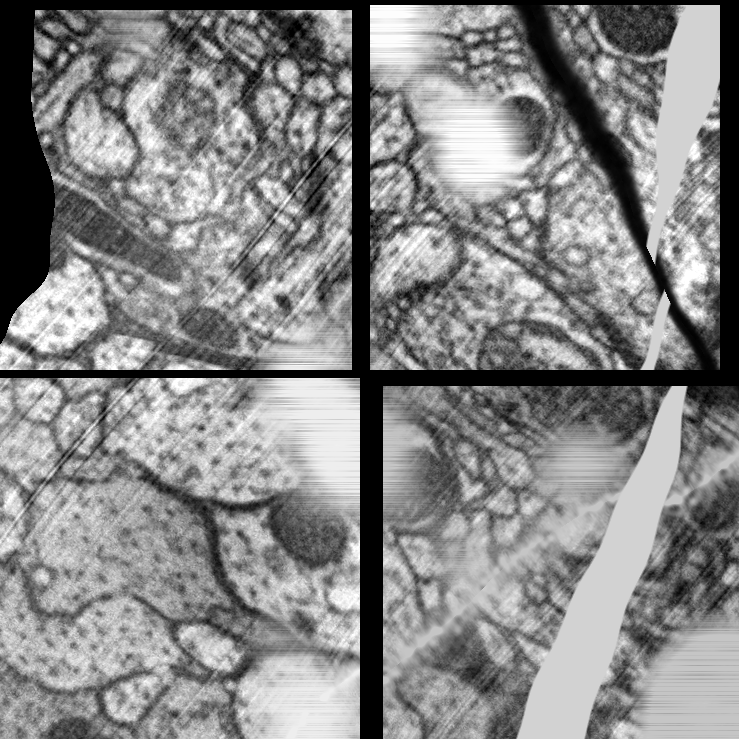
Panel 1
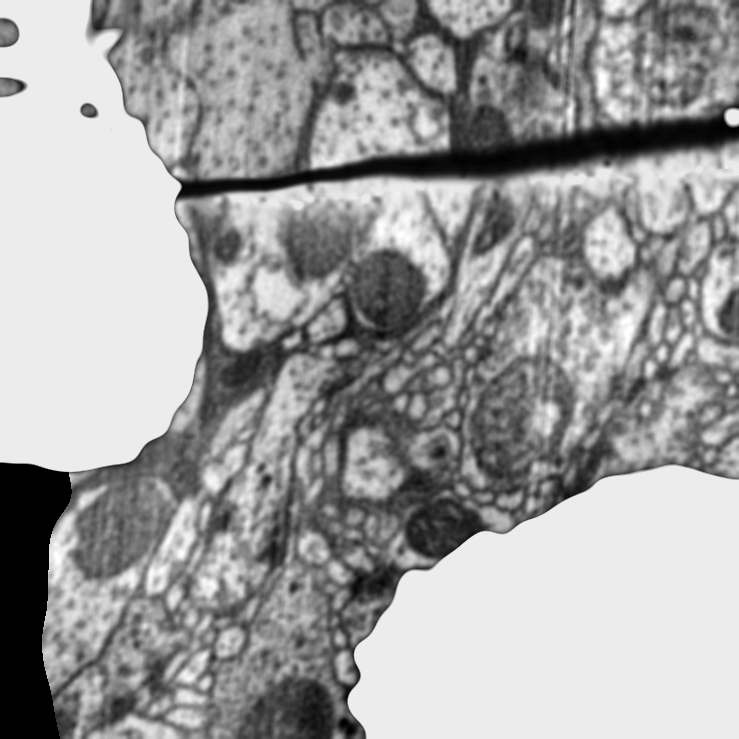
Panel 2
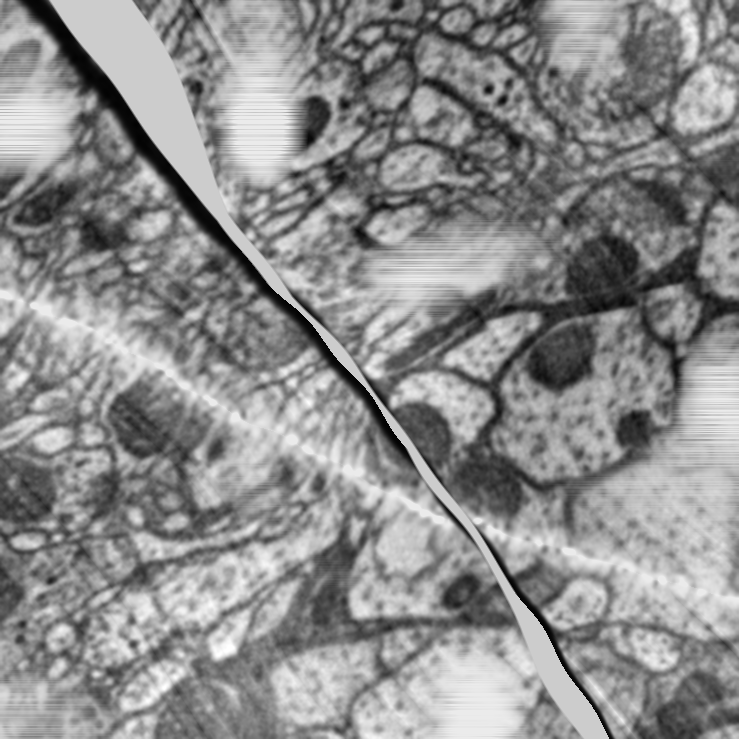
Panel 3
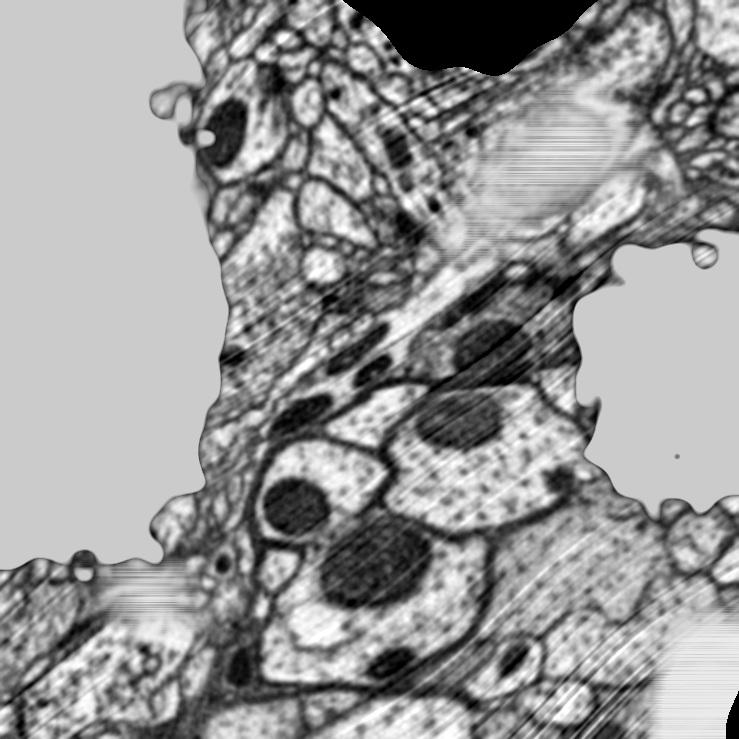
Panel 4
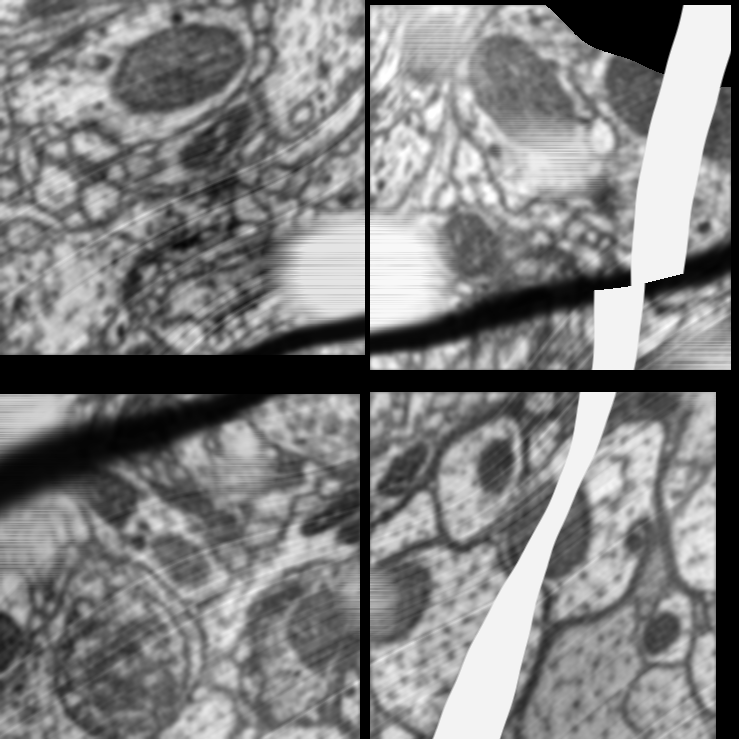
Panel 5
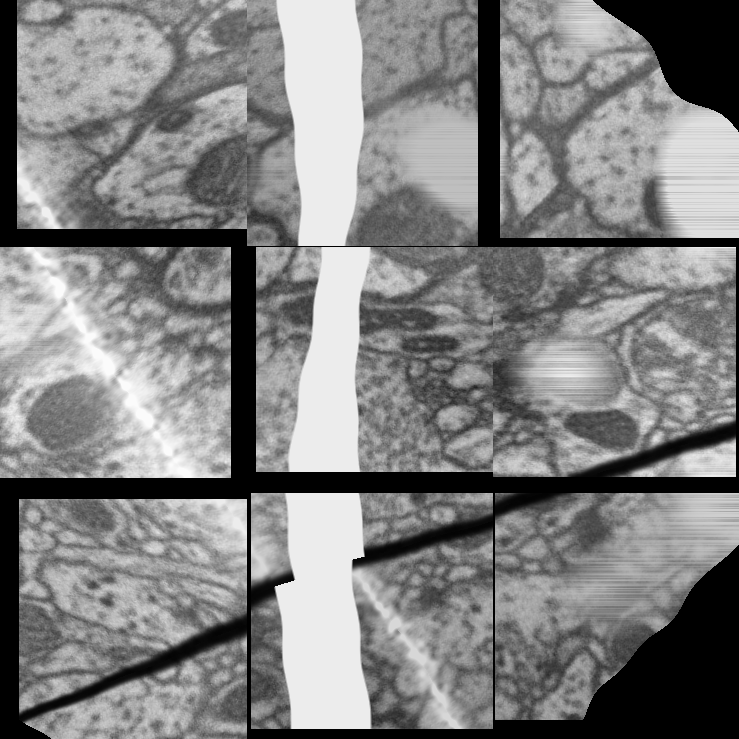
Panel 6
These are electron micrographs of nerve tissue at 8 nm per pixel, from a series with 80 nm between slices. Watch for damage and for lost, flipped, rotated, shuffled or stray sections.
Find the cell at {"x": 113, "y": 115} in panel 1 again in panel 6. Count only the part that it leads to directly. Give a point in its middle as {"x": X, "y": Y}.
{"x": 678, "y": 264}

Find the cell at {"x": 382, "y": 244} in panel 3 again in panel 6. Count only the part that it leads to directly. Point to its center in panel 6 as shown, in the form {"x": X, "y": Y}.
{"x": 456, "y": 416}

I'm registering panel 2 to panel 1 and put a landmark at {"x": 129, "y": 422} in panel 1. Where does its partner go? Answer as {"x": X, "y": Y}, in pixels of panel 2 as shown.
{"x": 367, "y": 72}

